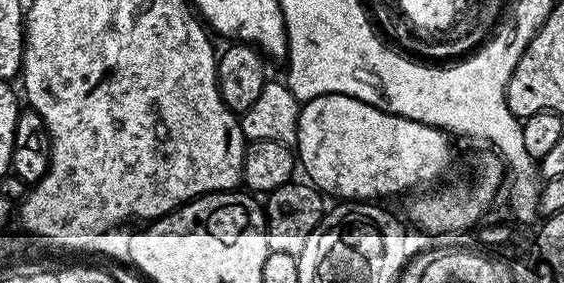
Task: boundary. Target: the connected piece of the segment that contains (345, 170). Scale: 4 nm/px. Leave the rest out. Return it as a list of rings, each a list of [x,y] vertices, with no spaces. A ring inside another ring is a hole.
[[[318,94],[299,107],[297,140],[297,162],[303,165],[306,181],[324,195],[332,194],[339,200],[383,200],[390,194],[414,191],[418,182],[435,184],[451,162],[451,142],[442,129],[424,122],[402,118],[400,114],[389,114],[378,106],[370,106],[353,96],[344,94]]]

